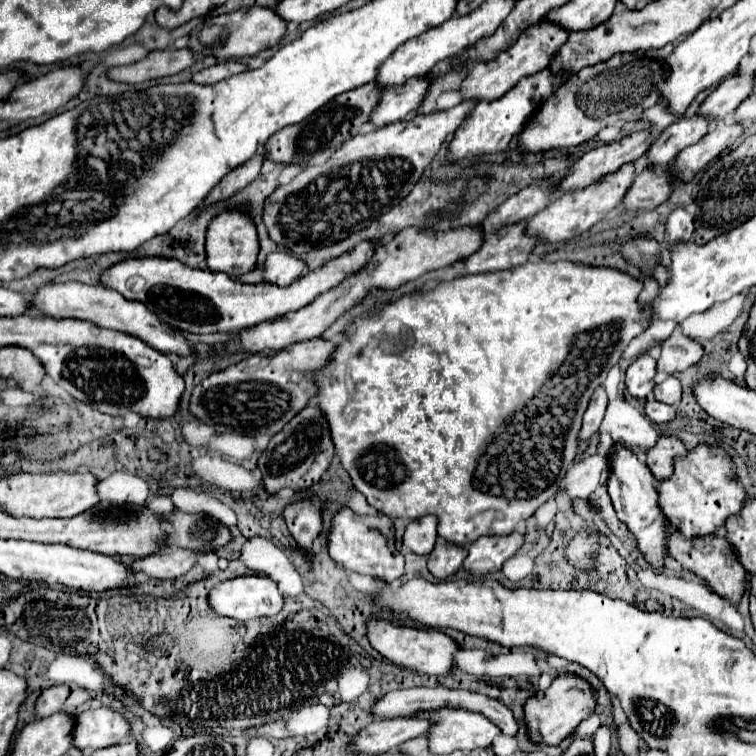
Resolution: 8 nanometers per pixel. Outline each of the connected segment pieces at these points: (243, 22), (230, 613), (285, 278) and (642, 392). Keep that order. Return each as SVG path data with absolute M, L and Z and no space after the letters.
M250 7L250 9L240 9L228 15L218 15L216 23L228 29L228 41L224 47L220 47L220 59L242 59L242 57L252 57L264 49L276 47L276 43L284 37L286 33L286 21L278 19L272 9L264 7Z
M248 575L248 577L236 577L236 579L230 579L230 581L216 585L208 593L208 605L220 617L248 621L248 619L256 619L256 617L276 615L282 609L282 595L272 579L266 579L260 575Z
M270 253L268 259L266 259L266 281L268 283L274 283L274 285L280 285L280 287L286 287L290 285L292 281L300 279L304 275L304 269L306 269L306 263L290 253Z
M650 353L640 355L628 369L626 369L626 387L634 397L650 397L654 389L654 375L656 375L656 359Z

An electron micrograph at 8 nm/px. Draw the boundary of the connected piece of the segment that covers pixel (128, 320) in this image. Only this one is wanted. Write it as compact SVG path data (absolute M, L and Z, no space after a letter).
M50 283L44 289L40 289L34 295L34 305L42 305L46 315L62 319L62 317L72 317L72 319L84 319L90 321L98 327L112 329L112 331L122 331L128 335L134 335L148 343L150 347L158 349L160 353L174 353L176 357L188 357L192 355L192 347L186 341L186 337L174 329L172 325L160 321L142 301L132 301L120 295L118 291L112 291L108 287L92 287L84 283Z

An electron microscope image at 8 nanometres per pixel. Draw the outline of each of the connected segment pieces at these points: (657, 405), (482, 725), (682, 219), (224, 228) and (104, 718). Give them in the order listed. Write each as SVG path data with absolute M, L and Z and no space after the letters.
M650 399L650 401L646 403L646 415L648 415L654 423L670 423L670 421L674 419L676 411L674 411L674 407L670 407L670 405L664 405L664 403L660 403L660 401Z
M442 707L442 709L430 709L430 711L416 711L412 713L416 719L426 719L430 723L430 729L426 733L428 737L428 749L436 755L446 755L456 749L460 751L472 751L478 747L490 747L492 739L500 735L498 727L490 723L484 715L460 709L460 707Z
M678 207L670 213L668 221L666 221L666 233L668 233L668 243L676 245L680 241L690 241L692 233L694 233L694 219L692 215Z
M222 211L220 215L216 215L210 223L210 231L206 233L206 265L210 271L214 273L226 273L232 279L240 279L244 273L252 271L256 267L258 261L258 235L256 235L256 227L250 221L246 211Z
M108 707L88 709L74 717L72 743L80 751L88 747L102 749L102 747L122 743L128 737L128 731L130 731L130 725L120 713Z

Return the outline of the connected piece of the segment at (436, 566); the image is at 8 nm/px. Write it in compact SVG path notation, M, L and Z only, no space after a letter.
M440 543L428 555L428 571L436 579L444 581L462 567L462 561L466 559L466 555L468 553L464 547L454 547L452 543Z

